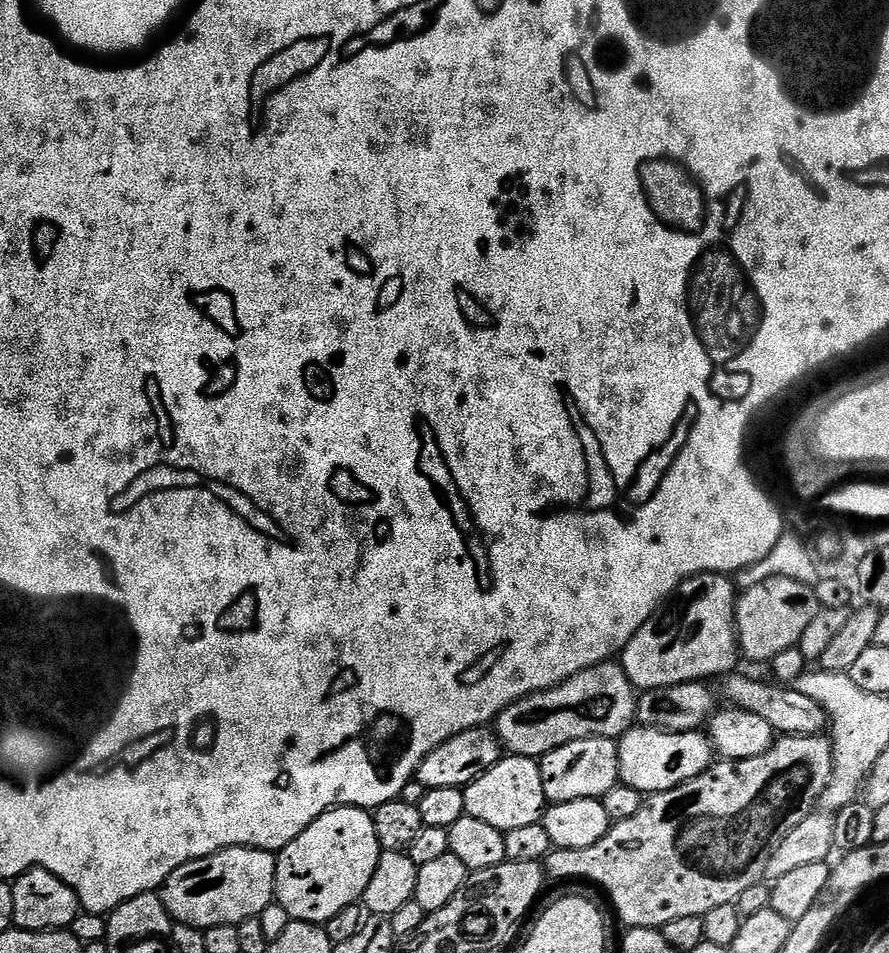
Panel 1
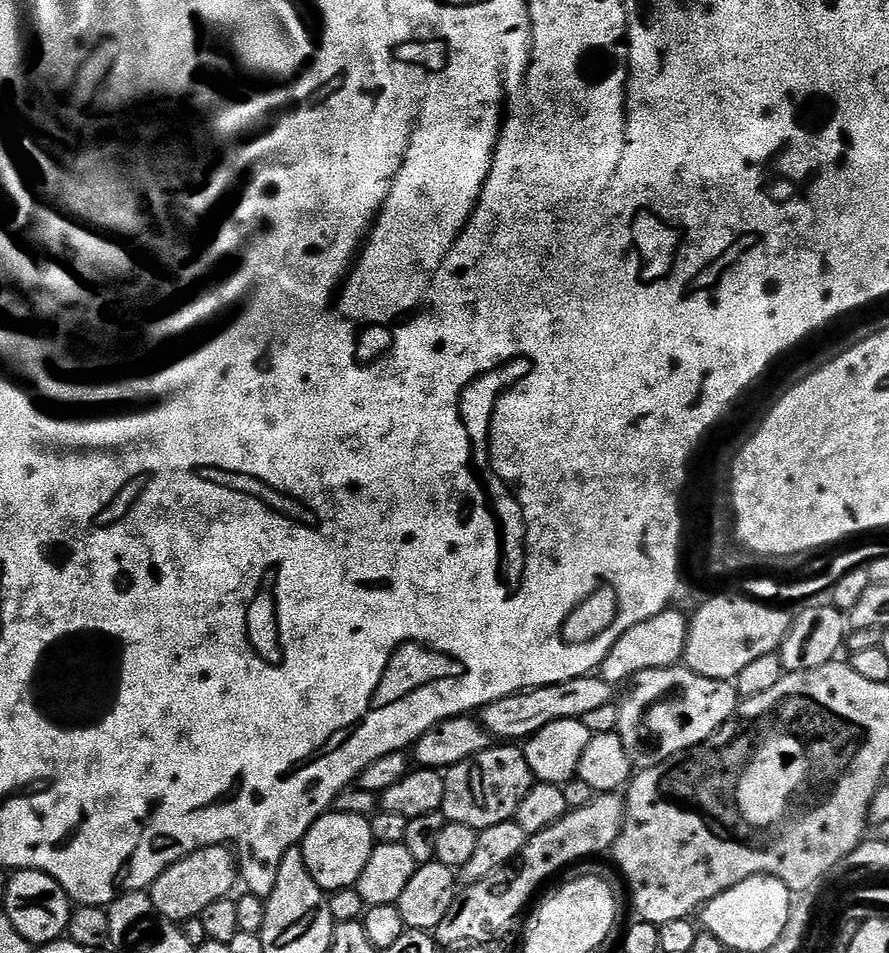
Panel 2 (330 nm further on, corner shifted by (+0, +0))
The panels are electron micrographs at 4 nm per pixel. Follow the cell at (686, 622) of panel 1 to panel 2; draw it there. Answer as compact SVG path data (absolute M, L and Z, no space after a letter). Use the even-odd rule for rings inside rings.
M665 610L646 622L638 622L638 626L630 626L618 642L606 654L604 663L600 665L599 675L608 684L619 686L620 683L631 681L639 672L651 668L675 668L683 661L686 634L688 633L689 617L675 610Z

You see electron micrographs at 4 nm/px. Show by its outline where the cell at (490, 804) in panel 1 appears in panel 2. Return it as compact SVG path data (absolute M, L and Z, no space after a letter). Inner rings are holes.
M490 746L468 762L458 762L447 769L440 811L450 824L465 824L477 830L498 826L515 817L518 806L522 806L522 798L530 794L533 783L530 762L526 762L523 747Z

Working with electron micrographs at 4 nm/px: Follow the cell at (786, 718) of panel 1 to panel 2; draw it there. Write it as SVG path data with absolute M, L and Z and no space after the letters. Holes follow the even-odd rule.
M596 674L579 676L570 682L551 684L541 688L533 688L522 692L515 692L501 700L495 700L479 709L478 719L480 727L485 728L489 737L500 742L524 742L542 726L550 726L550 722L559 720L579 720L593 710L599 710L602 706L613 703L613 685L608 684Z

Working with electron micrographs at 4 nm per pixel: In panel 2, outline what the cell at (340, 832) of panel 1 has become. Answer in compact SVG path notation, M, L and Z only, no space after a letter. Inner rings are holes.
M335 810L319 816L302 841L310 878L314 878L320 889L329 894L341 892L343 888L355 888L358 878L362 878L362 870L366 870L366 862L370 862L373 847L372 821L369 817Z

